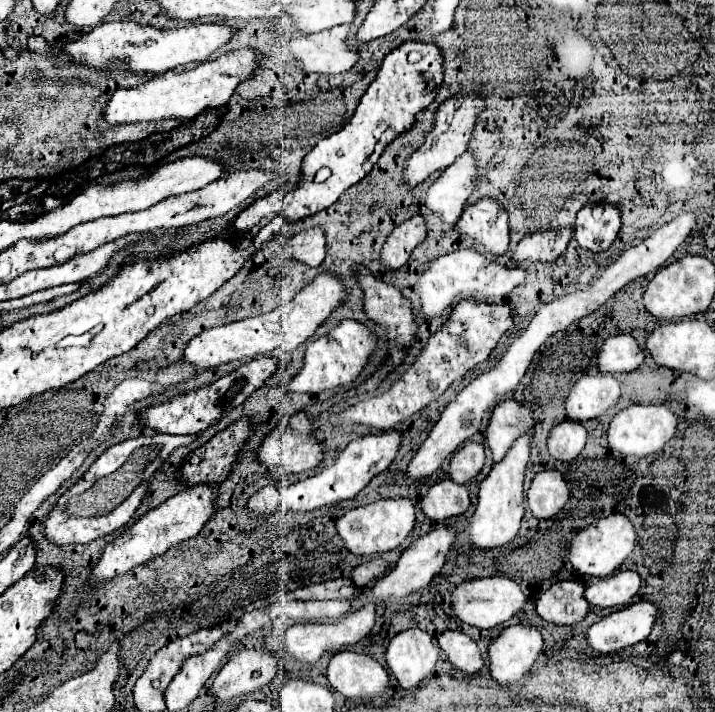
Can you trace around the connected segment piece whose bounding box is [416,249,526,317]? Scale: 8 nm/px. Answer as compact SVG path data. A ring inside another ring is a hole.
M462 249L448 253L444 257L438 257L426 273L422 273L420 283L416 285L416 291L422 301L422 311L428 317L440 315L458 295L472 295L476 299L492 299L492 297L504 297L514 287L518 287L526 279L526 271L518 267L506 267L496 261L490 261L482 253L474 249Z

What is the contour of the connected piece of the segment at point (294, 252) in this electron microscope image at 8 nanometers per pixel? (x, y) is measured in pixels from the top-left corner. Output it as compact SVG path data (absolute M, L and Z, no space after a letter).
M310 227L294 233L284 245L286 257L308 267L318 267L326 255L326 237L324 229Z

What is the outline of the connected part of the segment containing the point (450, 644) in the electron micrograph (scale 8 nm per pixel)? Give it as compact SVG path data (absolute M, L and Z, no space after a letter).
M444 631L438 637L440 647L448 655L450 663L464 673L478 673L484 667L478 645L462 631Z

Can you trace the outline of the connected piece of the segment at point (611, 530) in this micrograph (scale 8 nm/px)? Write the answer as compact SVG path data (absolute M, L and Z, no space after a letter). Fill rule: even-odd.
M614 513L610 517L594 521L588 527L574 533L574 537L570 539L570 563L582 575L608 577L632 553L634 545L636 545L636 533L634 533L632 523L622 513Z

